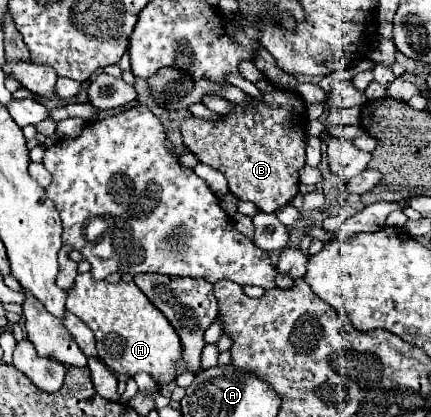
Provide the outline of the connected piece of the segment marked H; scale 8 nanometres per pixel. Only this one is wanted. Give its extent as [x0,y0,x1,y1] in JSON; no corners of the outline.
[66,272,182,386]

